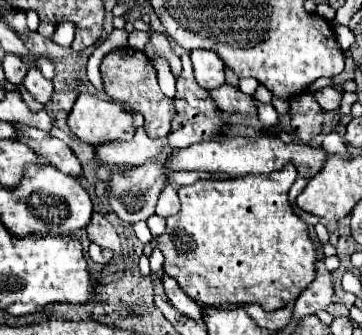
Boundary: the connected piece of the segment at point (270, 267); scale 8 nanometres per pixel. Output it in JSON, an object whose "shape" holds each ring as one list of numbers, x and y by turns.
{"shape":[[287,165,279,171,273,171,269,175,247,175,247,177,237,177,237,179,225,179,225,181,217,181,217,179,199,179,193,185,181,187,179,189,179,199,181,199,181,211,173,217,167,217,167,231,159,237,159,249,165,257,163,263,163,271,173,277,179,287,199,305,203,307,211,307,211,305,221,305,221,303,259,303,265,311,275,311,281,309,289,303,293,303,301,291,315,279,315,249,313,243,307,235,307,225,293,213,289,201,287,201,287,193,291,189,291,185,297,179,297,171,293,165]]}

